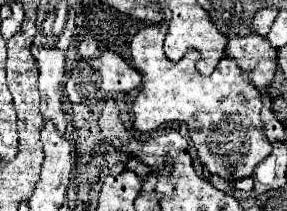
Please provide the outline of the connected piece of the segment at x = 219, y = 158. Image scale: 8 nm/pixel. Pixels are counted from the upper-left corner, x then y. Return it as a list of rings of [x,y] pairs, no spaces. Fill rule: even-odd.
[[[166,24],[147,25],[139,29],[131,43],[133,65],[143,75],[141,93],[133,103],[135,129],[145,133],[158,129],[163,123],[181,121],[191,129],[191,141],[201,167],[227,181],[249,177],[255,165],[271,155],[271,141],[259,117],[263,107],[261,93],[231,57],[221,59],[219,67],[209,77],[197,71],[195,63],[199,53],[195,49],[177,63],[169,61],[163,50],[166,34]]]

